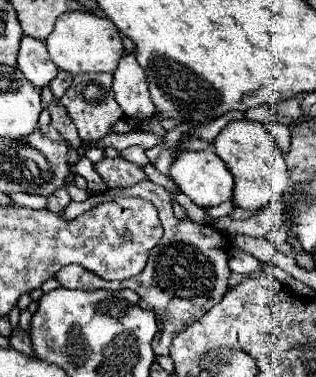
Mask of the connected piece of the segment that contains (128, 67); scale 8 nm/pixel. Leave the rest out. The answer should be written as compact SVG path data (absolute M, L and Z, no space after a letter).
M128 52L122 56L116 72L114 72L114 84L116 100L122 106L126 118L130 120L142 120L150 114L154 114L154 104L150 100L148 92L148 80L144 70L136 62L136 54Z

